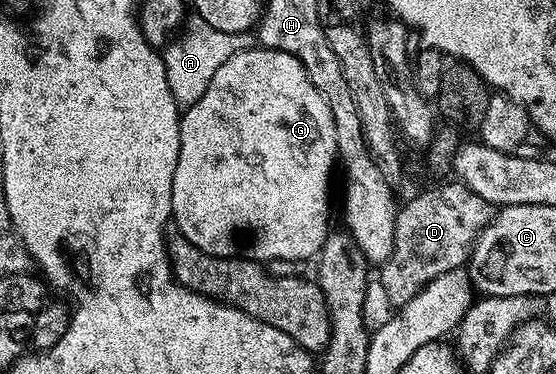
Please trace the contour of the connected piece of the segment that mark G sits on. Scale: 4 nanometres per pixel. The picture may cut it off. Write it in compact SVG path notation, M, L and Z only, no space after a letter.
M247 48L228 56L228 60L224 60L224 64L216 68L216 76L212 76L208 88L204 88L204 96L200 96L196 104L187 106L181 111L180 156L176 160L176 176L172 178L172 222L177 233L183 234L189 242L196 244L200 252L214 254L217 258L248 258L263 264L274 258L306 262L321 251L324 240L332 232L330 177L333 176L335 163L338 162L336 120L332 116L328 100L324 100L316 84L312 84L304 64L300 64L296 56L283 50L254 49Z

